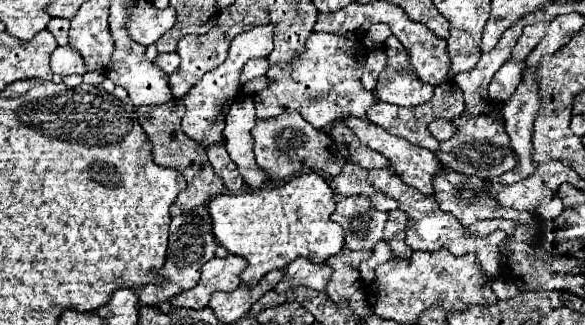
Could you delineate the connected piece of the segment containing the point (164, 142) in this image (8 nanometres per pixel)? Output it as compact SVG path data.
M172 98L160 106L140 106L136 110L136 116L138 116L138 122L148 136L150 146L152 146L154 162L164 166L164 168L178 170L188 182L186 190L180 192L176 202L174 202L176 212L194 212L194 210L202 208L206 202L210 202L214 196L224 192L224 182L220 176L214 174L214 168L212 168L208 154L206 154L206 148L200 146L198 142L194 142L192 138L188 138L180 128L184 108L182 108L182 102L178 98Z

